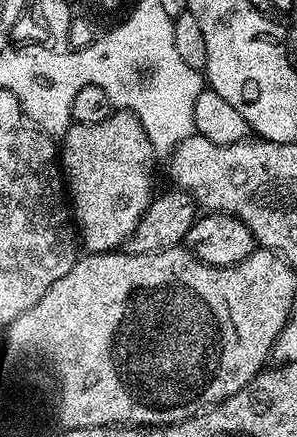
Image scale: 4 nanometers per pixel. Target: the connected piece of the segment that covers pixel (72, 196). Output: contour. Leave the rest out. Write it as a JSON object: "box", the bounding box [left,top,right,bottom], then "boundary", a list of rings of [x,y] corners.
{"box":[60,109,156,253],"boundary":[[[118,109],[96,125],[74,123],[64,132],[61,139],[60,166],[65,186],[68,188],[68,199],[72,204],[72,219],[76,224],[81,246],[90,253],[119,250],[132,233],[132,229],[136,229],[140,217],[144,217],[150,200],[156,194],[156,188],[154,188],[156,156],[148,141],[148,133],[144,133],[135,115]]]}

